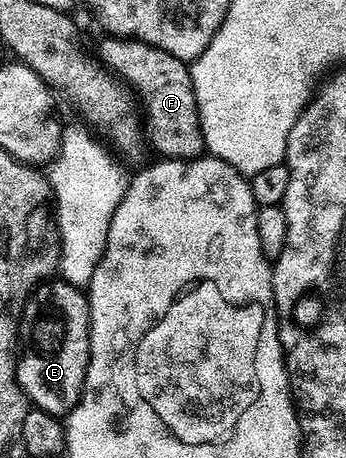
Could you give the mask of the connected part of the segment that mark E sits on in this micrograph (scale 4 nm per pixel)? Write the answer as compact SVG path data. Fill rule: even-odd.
M60 277L42 283L25 302L21 331L23 346L19 351L18 379L30 404L39 411L58 417L68 416L81 399L89 364L89 301L86 292Z

